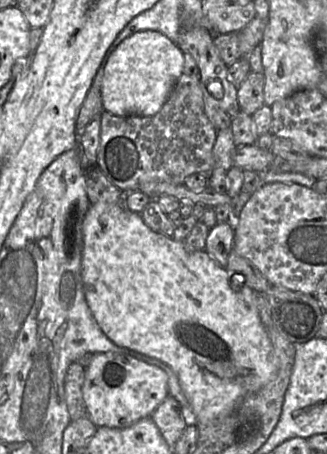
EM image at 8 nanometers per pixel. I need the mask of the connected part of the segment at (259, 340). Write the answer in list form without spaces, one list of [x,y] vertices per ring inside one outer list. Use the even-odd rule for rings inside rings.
[[[96,203],[91,204],[82,225],[82,281],[86,302],[103,333],[117,346],[134,350],[146,356],[158,359],[170,366],[177,375],[181,389],[189,403],[196,422],[209,423],[217,418],[230,415],[240,401],[251,393],[258,392],[273,380],[278,371],[278,359],[274,354],[270,338],[261,322],[255,305],[255,292],[246,286],[242,290],[234,290],[229,281],[225,267],[220,266],[205,251],[189,251],[184,242],[152,231],[138,213],[131,212],[123,204]]]

